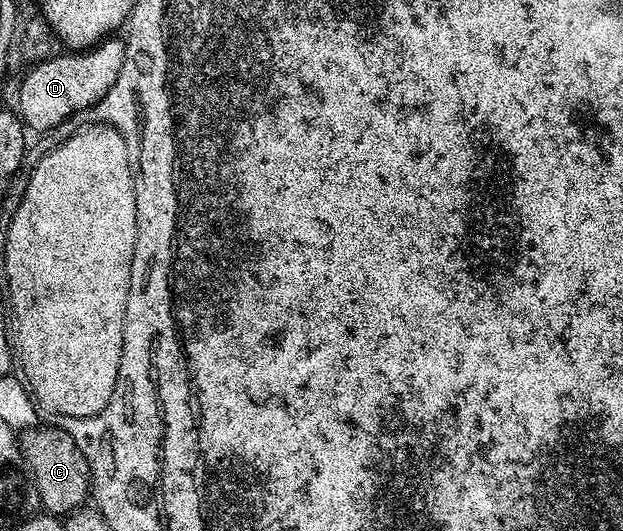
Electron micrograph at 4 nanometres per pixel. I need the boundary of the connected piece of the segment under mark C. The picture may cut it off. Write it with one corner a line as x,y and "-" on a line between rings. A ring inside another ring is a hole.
38,423
20,434
21,458
31,478
35,497
45,504
44,512
49,515
68,515
86,504
91,493
91,478
87,459
75,447
71,435
56,424

